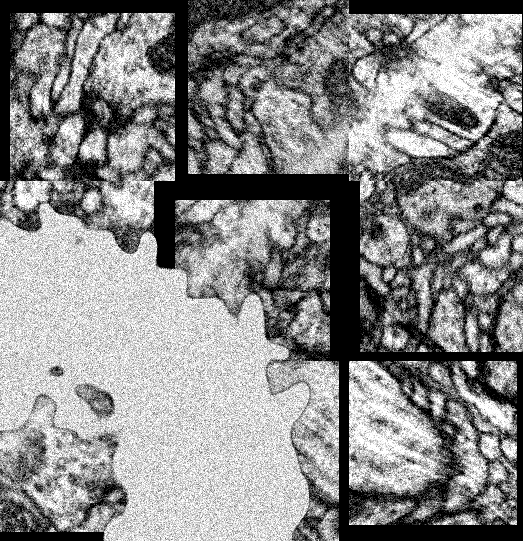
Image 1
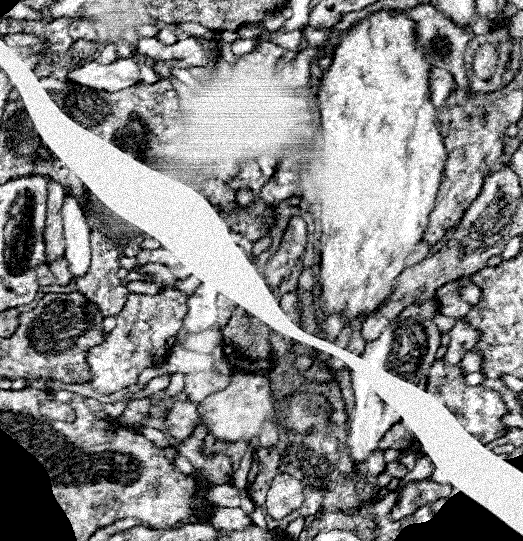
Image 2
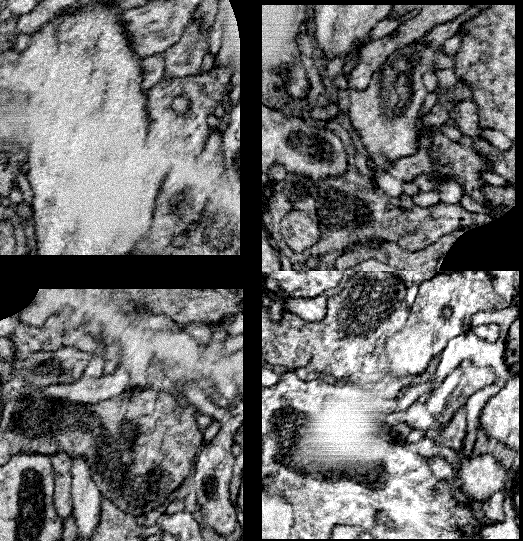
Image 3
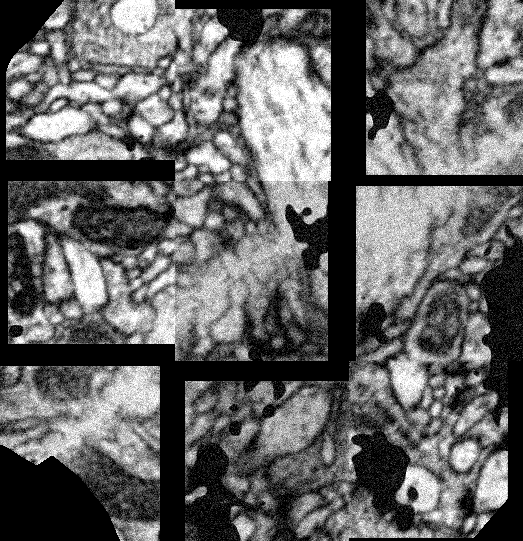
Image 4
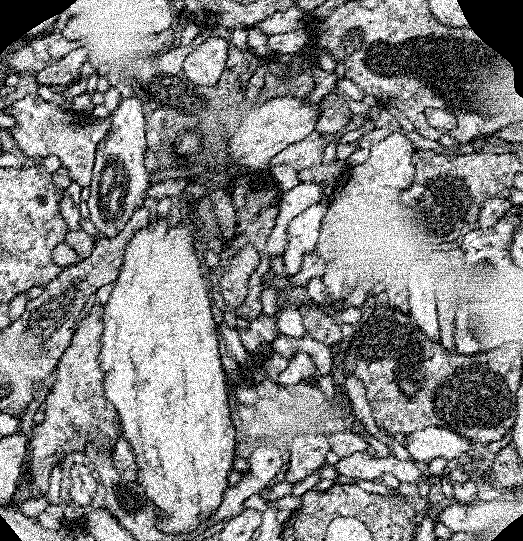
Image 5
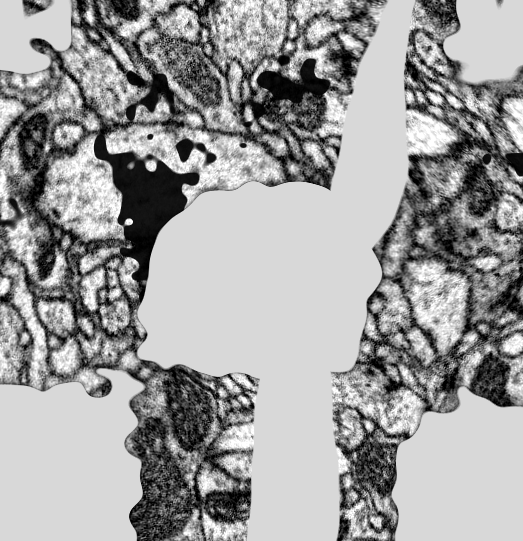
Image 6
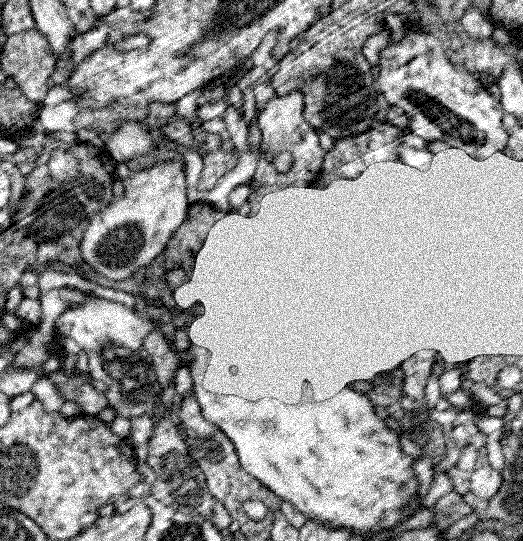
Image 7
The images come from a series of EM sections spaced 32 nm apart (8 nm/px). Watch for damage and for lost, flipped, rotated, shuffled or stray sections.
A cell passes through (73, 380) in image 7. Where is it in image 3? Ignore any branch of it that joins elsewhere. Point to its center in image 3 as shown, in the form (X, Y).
(445, 77)

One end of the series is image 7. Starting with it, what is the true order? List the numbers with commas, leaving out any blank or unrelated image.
7, 3, 1, 2, 5, 4, 6

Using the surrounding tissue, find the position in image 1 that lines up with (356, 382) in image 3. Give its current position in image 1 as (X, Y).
(281, 55)

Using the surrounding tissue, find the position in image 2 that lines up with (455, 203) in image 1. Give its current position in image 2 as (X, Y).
(173, 114)

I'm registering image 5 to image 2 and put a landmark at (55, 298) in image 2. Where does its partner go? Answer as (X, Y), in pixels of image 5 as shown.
(443, 239)

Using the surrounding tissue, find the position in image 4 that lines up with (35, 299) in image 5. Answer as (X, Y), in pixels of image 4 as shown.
(513, 205)

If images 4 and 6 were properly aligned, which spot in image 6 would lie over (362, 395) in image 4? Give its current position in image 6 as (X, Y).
(457, 194)

